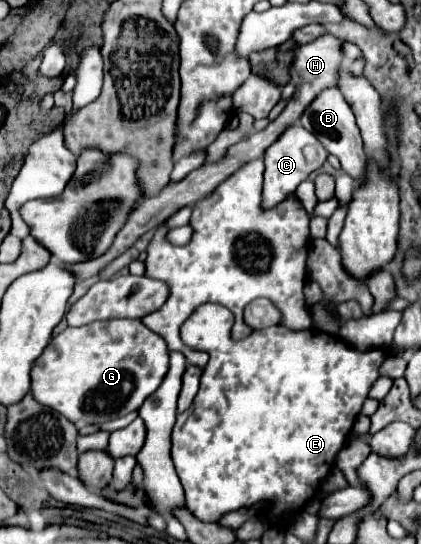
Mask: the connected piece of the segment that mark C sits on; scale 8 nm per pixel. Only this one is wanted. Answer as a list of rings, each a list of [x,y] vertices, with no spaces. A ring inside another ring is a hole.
[[[299,123],[287,127],[281,135],[279,141],[275,141],[267,151],[265,151],[265,185],[263,185],[263,205],[273,207],[281,203],[289,193],[297,189],[301,181],[305,181],[313,171],[317,171],[327,159],[327,151],[323,145]]]

